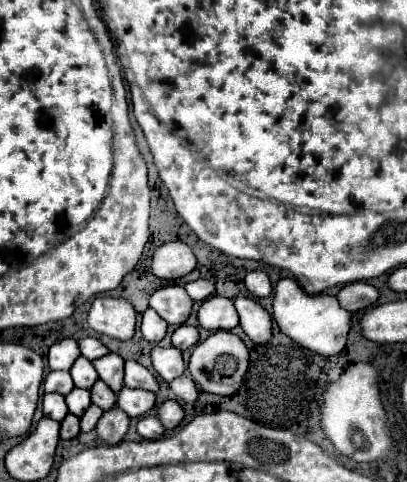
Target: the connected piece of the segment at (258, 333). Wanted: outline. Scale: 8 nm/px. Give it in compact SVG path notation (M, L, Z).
M242 294L234 298L234 306L246 336L256 344L266 344L272 338L272 316L256 300Z

